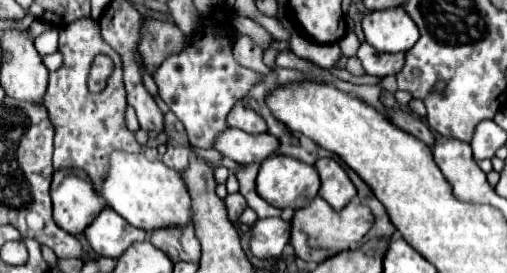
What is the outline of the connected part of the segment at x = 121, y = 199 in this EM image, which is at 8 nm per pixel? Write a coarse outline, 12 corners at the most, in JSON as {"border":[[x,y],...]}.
{"border":[[114,152],[100,194],[148,234],[192,222],[182,176]]}

